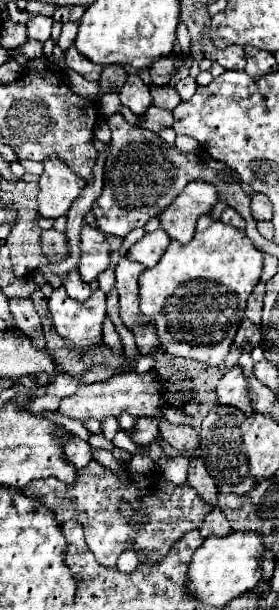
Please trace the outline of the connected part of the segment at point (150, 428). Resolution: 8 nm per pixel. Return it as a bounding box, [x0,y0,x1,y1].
[134,418,160,446]

